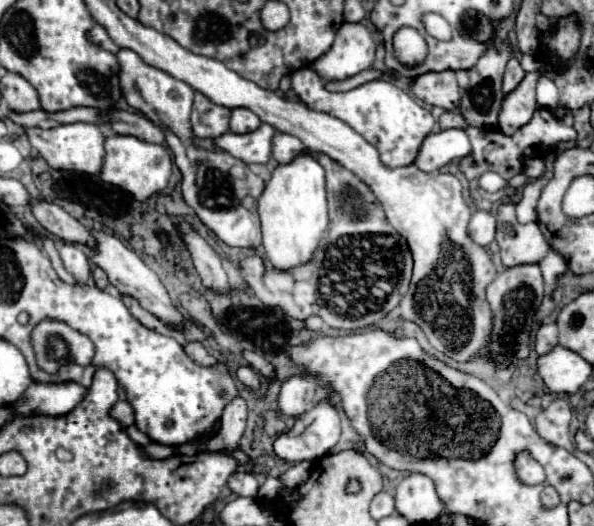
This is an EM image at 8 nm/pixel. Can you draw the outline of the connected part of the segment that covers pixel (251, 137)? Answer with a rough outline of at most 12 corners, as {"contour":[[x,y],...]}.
{"contour":[[273,126],[225,132],[213,142],[245,164],[267,164]]}

